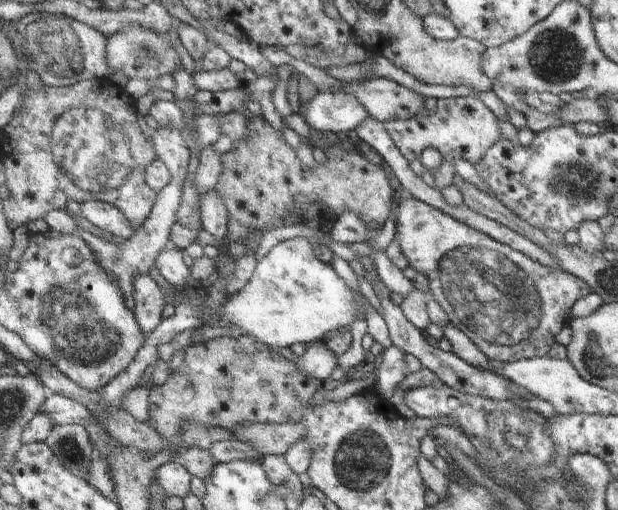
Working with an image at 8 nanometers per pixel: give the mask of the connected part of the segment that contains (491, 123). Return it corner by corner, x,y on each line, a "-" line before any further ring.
461,92
456,98
440,98
434,111
423,109
423,113
409,119
395,119
383,122
387,133
410,163
421,161
425,149
436,149
447,163
454,165
456,159
463,159
473,167
484,157
497,141
501,141
500,123
486,108
474,92

